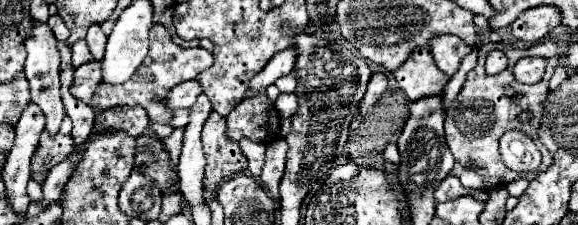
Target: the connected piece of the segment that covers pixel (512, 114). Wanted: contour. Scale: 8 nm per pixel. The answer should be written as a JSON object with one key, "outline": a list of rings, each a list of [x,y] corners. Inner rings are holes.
{"outline":[[[546,38],[546,42],[538,42],[532,48],[502,48],[504,54],[508,56],[508,68],[504,72],[496,74],[496,76],[488,76],[486,70],[484,70],[484,60],[488,56],[488,44],[480,46],[478,64],[476,64],[474,70],[468,72],[460,94],[456,96],[454,104],[446,110],[446,122],[444,122],[446,144],[448,144],[450,152],[452,152],[452,156],[456,158],[456,164],[450,170],[450,174],[458,176],[464,188],[488,192],[488,190],[492,190],[496,186],[504,186],[504,184],[508,184],[508,182],[512,182],[516,178],[526,178],[526,180],[536,178],[540,168],[536,172],[526,172],[526,174],[508,170],[504,166],[504,162],[500,160],[498,140],[508,130],[520,130],[520,132],[528,134],[536,142],[536,146],[540,146],[538,128],[540,128],[540,122],[542,122],[542,104],[546,102],[546,96],[550,92],[548,90],[548,80],[550,80],[556,64],[560,60],[558,48],[560,46],[558,46],[558,42],[554,38]],[[524,56],[544,56],[544,58],[548,58],[546,74],[538,84],[526,86],[526,84],[516,82],[516,78],[512,74],[512,68]],[[522,110],[528,110],[532,114],[532,124],[522,126],[518,122],[518,114]]]}

